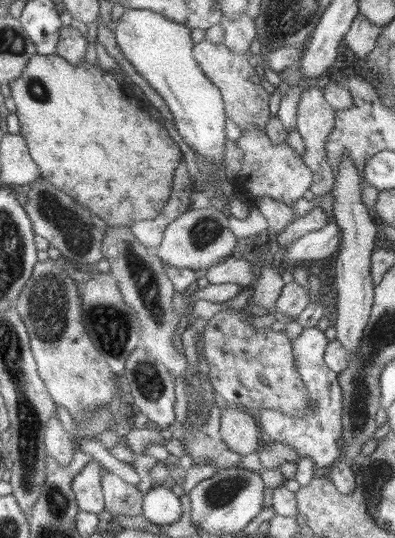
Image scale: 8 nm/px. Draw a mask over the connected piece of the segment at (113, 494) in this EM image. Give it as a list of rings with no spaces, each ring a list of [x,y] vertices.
[[[107,469],[104,471],[101,488],[103,488],[105,510],[113,517],[143,515],[144,496],[138,487],[126,483]]]

